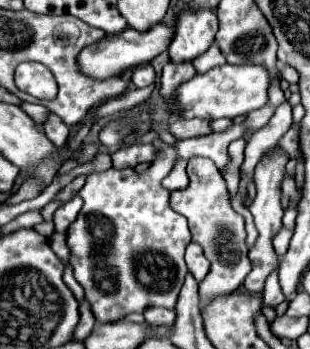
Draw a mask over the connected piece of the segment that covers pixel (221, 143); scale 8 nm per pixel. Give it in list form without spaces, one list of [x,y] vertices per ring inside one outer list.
[[[266,104],[248,112],[240,124],[232,124],[224,132],[178,140],[176,146],[168,146],[158,138],[153,144],[162,150],[162,158],[152,162],[142,174],[110,168],[86,176],[86,184],[80,190],[84,206],[68,228],[68,248],[74,276],[86,292],[96,322],[118,322],[128,314],[142,314],[148,308],[174,310],[180,286],[188,272],[184,250],[190,242],[190,230],[184,216],[168,206],[170,192],[164,190],[160,182],[172,170],[172,160],[176,160],[176,156],[210,158],[222,168],[228,164],[228,144],[244,138],[246,132],[256,132],[266,126],[272,114],[274,108]]]

